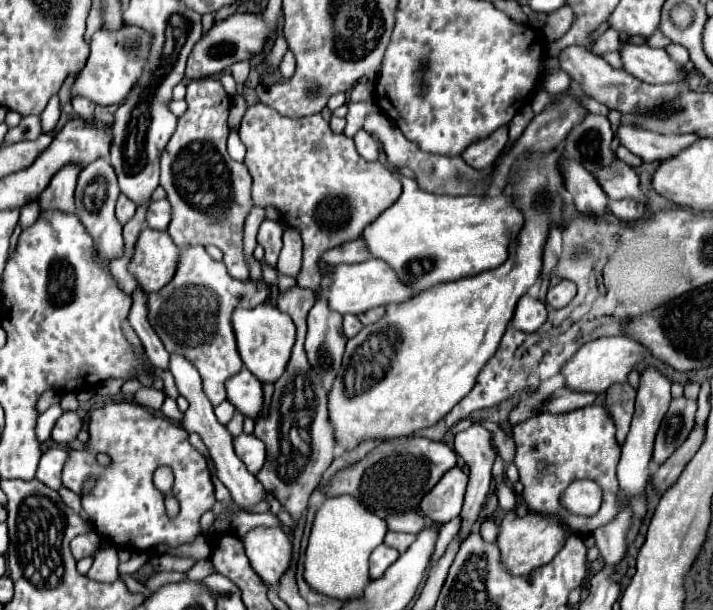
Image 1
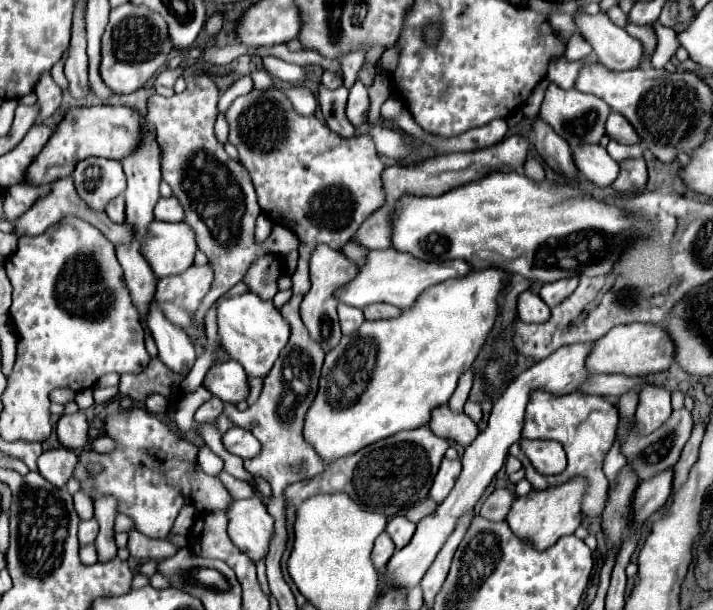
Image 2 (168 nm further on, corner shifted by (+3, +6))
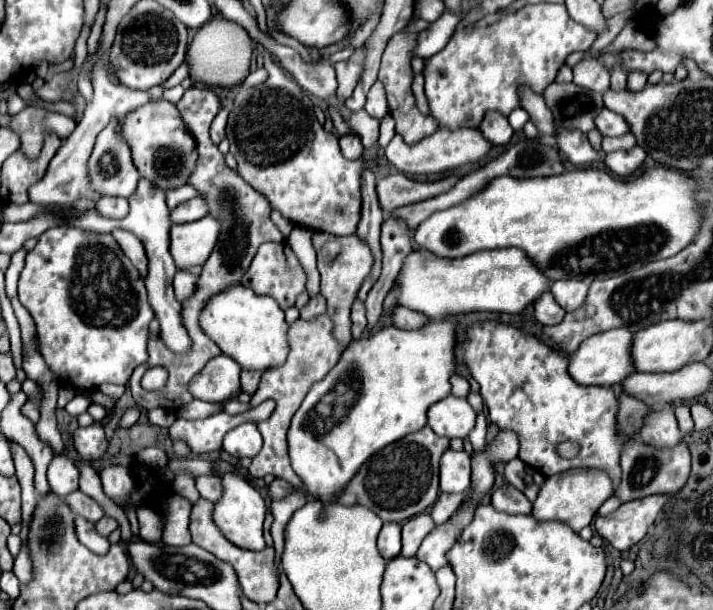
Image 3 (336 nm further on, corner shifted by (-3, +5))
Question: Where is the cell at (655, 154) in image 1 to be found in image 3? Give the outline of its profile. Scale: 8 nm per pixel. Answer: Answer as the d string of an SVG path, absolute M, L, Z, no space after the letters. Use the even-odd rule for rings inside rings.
M603 109L597 115L597 129L605 137L621 137L621 135L629 133L629 125L625 125L625 119L619 113L613 113L609 109Z

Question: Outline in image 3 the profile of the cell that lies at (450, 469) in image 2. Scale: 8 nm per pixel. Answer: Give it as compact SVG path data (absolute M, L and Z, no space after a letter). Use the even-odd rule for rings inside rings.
M447 449L441 457L441 491L443 493L465 493L471 485L469 455L465 451Z

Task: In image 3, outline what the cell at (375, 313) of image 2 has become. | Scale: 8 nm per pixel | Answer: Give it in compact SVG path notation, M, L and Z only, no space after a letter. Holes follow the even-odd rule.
M395 307L391 311L391 321L395 327L399 329L419 329L425 325L427 317L423 313L411 311L411 309L403 309L403 307Z

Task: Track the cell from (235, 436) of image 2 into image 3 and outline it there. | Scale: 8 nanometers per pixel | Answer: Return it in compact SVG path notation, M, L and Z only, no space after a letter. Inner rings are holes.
M255 423L231 429L223 439L223 449L233 457L255 457L261 451L261 435Z

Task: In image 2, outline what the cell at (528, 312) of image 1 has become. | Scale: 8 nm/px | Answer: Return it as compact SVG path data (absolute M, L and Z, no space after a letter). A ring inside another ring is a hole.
M525 290L517 300L517 312L523 322L547 322L551 308L541 300L539 294Z

